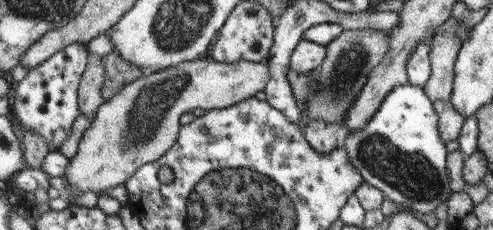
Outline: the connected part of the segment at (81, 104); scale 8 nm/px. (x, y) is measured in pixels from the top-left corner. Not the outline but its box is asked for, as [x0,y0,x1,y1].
[78,54,106,116]

